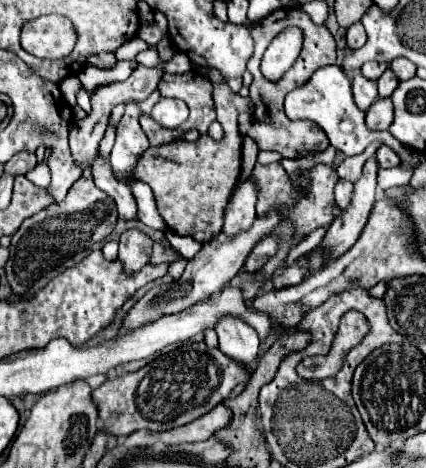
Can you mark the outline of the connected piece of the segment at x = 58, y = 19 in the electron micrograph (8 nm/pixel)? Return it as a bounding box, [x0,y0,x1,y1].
[20,16,76,58]

